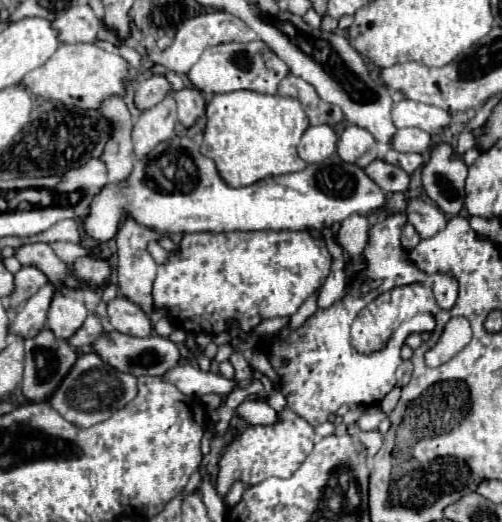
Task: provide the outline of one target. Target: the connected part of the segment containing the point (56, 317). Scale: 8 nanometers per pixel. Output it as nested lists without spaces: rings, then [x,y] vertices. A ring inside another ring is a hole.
[[[56,292],[48,308],[48,328],[60,340],[70,338],[86,318],[86,306],[70,294]]]

